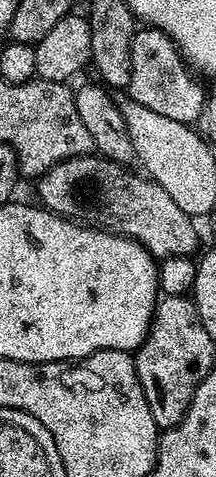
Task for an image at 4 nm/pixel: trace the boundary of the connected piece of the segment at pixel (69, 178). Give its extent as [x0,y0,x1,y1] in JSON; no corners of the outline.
[37,154,199,261]

